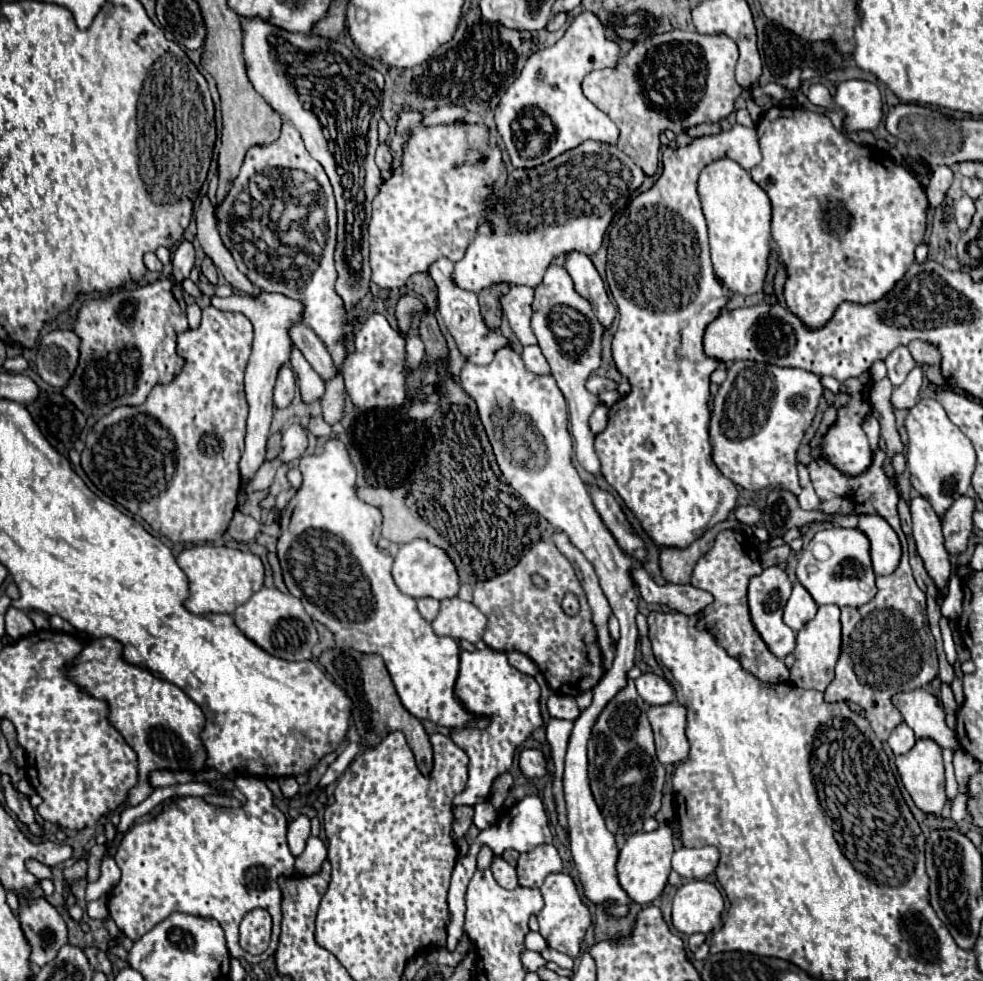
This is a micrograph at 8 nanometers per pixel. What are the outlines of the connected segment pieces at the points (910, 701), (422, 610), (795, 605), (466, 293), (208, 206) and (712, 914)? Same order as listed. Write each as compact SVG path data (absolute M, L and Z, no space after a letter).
M923 688L901 692L893 696L893 704L901 710L905 724L915 732L917 740L929 738L941 748L959 748L955 730L945 724L945 710L933 694Z
M419 598L419 600L417 600L417 608L419 608L419 614L421 614L427 622L433 622L433 618L435 618L437 612L439 612L439 600L435 600L435 598Z
M799 582L793 584L793 592L791 592L791 598L787 600L785 614L783 614L785 624L791 630L799 632L815 614L817 614L817 604L813 602L811 594Z
M447 258L437 260L429 268L429 274L431 274L431 278L435 280L435 284L439 288L439 314L443 318L443 324L447 326L451 336L455 338L461 356L467 362L473 362L473 364L489 364L497 350L509 346L509 340L503 334L499 334L499 332L485 326L485 322L483 322L481 314L479 314L477 294L473 294L471 290L461 290L453 282L453 262L451 260L447 260Z
M203 196L201 206L197 210L197 238L201 242L203 252L215 262L215 266L221 270L221 274L225 276L225 280L233 288L237 288L237 290L241 290L241 292L245 292L249 296L257 296L259 294L259 288L253 286L249 282L249 278L239 272L233 256L229 254L229 250L221 242L221 236L217 232L215 206L213 206L213 202L207 196Z
M691 880L691 882L685 882L675 898L673 898L673 926L691 936L695 932L701 932L701 934L709 934L713 928L717 928L721 924L721 912L723 912L723 896L721 892L707 880Z

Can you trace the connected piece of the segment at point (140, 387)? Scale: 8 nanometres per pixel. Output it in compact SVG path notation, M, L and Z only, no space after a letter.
M163 278L135 290L123 288L107 298L87 300L79 306L73 332L81 342L81 358L63 394L85 416L99 420L117 406L143 404L155 384L171 382L183 368L183 358L175 352L175 340L189 326L185 306L175 298L173 290L175 284Z

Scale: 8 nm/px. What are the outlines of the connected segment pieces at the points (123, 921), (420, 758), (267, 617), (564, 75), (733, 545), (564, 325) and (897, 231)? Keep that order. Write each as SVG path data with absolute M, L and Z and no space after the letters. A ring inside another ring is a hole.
M177 798L153 822L135 824L117 846L115 862L121 868L121 882L109 894L109 914L115 924L137 940L157 922L173 912L201 918L213 918L225 932L227 950L233 958L245 958L249 964L267 960L277 950L281 933L281 890L279 876L293 876L295 856L287 846L287 818L273 804L269 808L251 808L249 800L241 808L211 806L203 798ZM255 908L265 908L272 918L271 946L261 956L251 956L239 946L239 924L243 916Z
M331 648L327 650L325 654L321 654L319 662L327 668L327 672L333 676L333 680L343 688L347 690L351 702L353 702L353 722L355 722L355 728L357 728L357 734L359 734L359 742L363 748L373 748L373 746L379 746L381 740L389 734L389 732L403 732L405 738L407 738L407 744L411 746L415 758L417 758L417 766L421 770L421 774L429 776L431 768L433 768L433 748L431 748L431 742L429 742L429 736L421 724L421 720L417 720L413 714L409 714L395 688L393 688L393 682L389 678L389 672L383 664L383 658L381 656L375 656L375 654L361 654L361 656L355 656L353 658L353 650L341 650L341 648Z
M261 588L245 604L241 604L235 614L237 628L267 654L283 660L309 660L311 648L317 644L317 630L311 616L305 612L299 598L279 592L277 588Z
M581 12L573 18L569 30L557 44L535 52L525 62L519 78L501 96L495 110L497 132L505 142L513 168L529 170L545 164L585 140L605 144L617 142L617 126L581 92L585 74L599 68L611 68L617 60L619 46L605 38L603 22L591 12Z
M723 530L715 538L713 550L709 550L699 562L695 564L691 584L695 588L703 588L713 594L715 601L705 607L702 616L697 622L697 628L701 630L711 630L715 636L715 642L725 648L725 652L741 662L741 666L757 676L763 682L787 682L789 680L789 670L783 664L783 660L775 658L757 630L751 624L749 618L749 608L747 608L747 584L753 576L761 574L763 568L759 564L759 552L753 548L753 544L735 530Z
M551 264L541 280L539 286L535 286L535 300L531 304L533 318L531 328L539 340L539 348L543 350L543 356L547 358L551 366L551 374L557 380L559 390L563 392L567 406L569 406L569 422L571 422L571 436L573 436L573 448L575 458L593 476L601 476L599 458L593 450L595 434L589 428L589 416L599 404L599 398L585 388L585 380L591 372L595 372L601 364L601 338L603 328L593 314L589 302L581 298L573 290L573 282L563 266Z
M771 108L763 120L757 124L759 144L763 152L763 160L751 170L753 180L769 194L769 200L773 204L773 222L771 222L771 236L779 246L779 258L787 264L787 284L785 284L785 300L789 312L793 312L797 318L801 318L803 326L809 330L821 330L821 326L827 326L827 322L833 318L837 306L841 302L857 302L857 304L869 304L879 302L909 270L909 266L915 262L915 248L921 242L925 234L925 214L927 214L927 194L923 186L899 164L893 162L893 158L879 150L879 148L865 148L855 146L845 134L835 130L831 120L825 114L809 112L809 110L787 110L787 108Z

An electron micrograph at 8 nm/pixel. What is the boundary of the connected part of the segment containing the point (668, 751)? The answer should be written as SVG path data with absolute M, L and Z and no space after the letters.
M681 704L653 706L647 712L661 764L677 764L689 754L689 740L685 736L687 710Z

